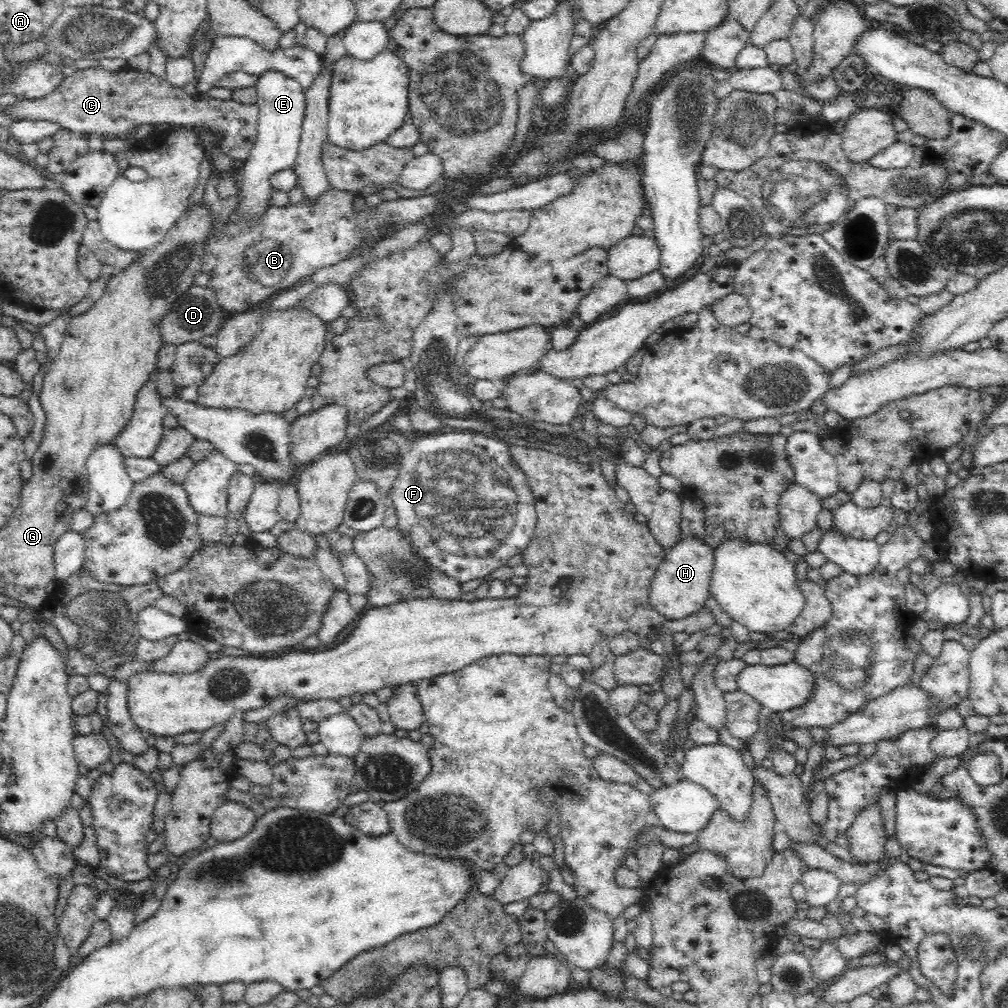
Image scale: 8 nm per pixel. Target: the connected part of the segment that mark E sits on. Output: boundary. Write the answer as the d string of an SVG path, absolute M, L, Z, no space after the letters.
M270 69L257 77L254 87L257 90L257 106L260 110L257 119L257 140L241 169L243 184L237 188L240 200L236 207L236 211L248 221L254 215L261 215L271 205L269 199L274 190L271 180L276 172L293 169L295 166L302 124L306 116L305 91L294 77Z

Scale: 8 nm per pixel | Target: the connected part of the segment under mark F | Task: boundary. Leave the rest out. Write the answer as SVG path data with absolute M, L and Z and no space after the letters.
M448 432L439 435L420 436L418 440L414 440L413 435L409 435L410 448L408 452L401 457L401 464L398 476L390 489L387 500L391 501L395 507L397 516L397 529L407 536L408 542L411 544L413 552L420 558L427 560L430 566L436 571L443 572L448 578L452 578L460 585L471 580L482 580L483 577L490 575L500 566L506 566L508 559L514 554L518 554L528 546L530 538L536 528L536 507L534 507L534 499L530 493L530 487L526 483L526 475L520 470L516 461L510 456L508 443L496 437L489 437L482 432Z

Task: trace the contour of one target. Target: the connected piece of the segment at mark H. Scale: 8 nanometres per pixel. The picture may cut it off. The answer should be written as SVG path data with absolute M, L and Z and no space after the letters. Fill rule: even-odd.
M680 540L667 551L656 569L650 587L650 605L668 621L680 620L705 609L705 600L710 596L714 559L713 549L702 540Z

